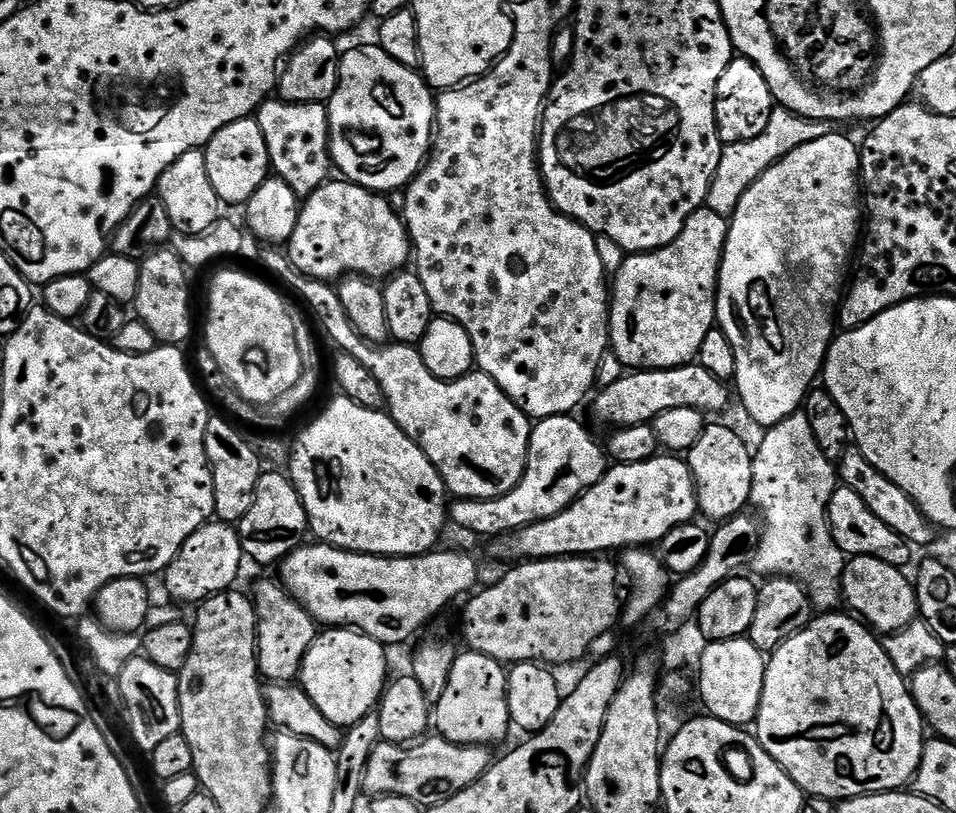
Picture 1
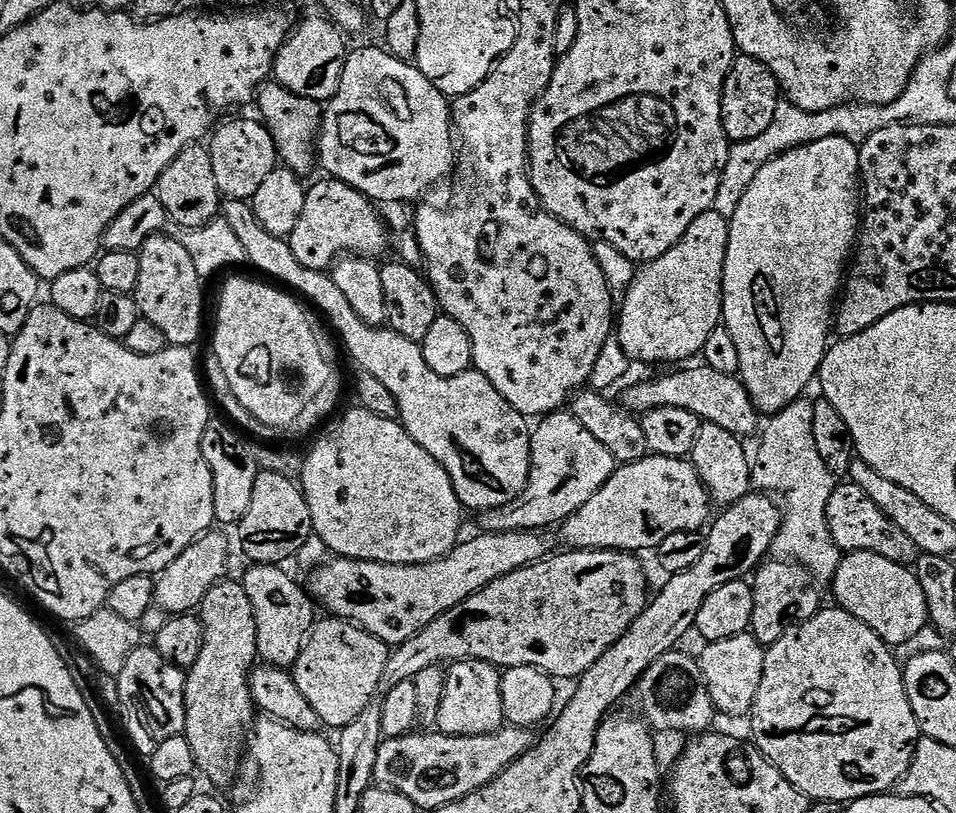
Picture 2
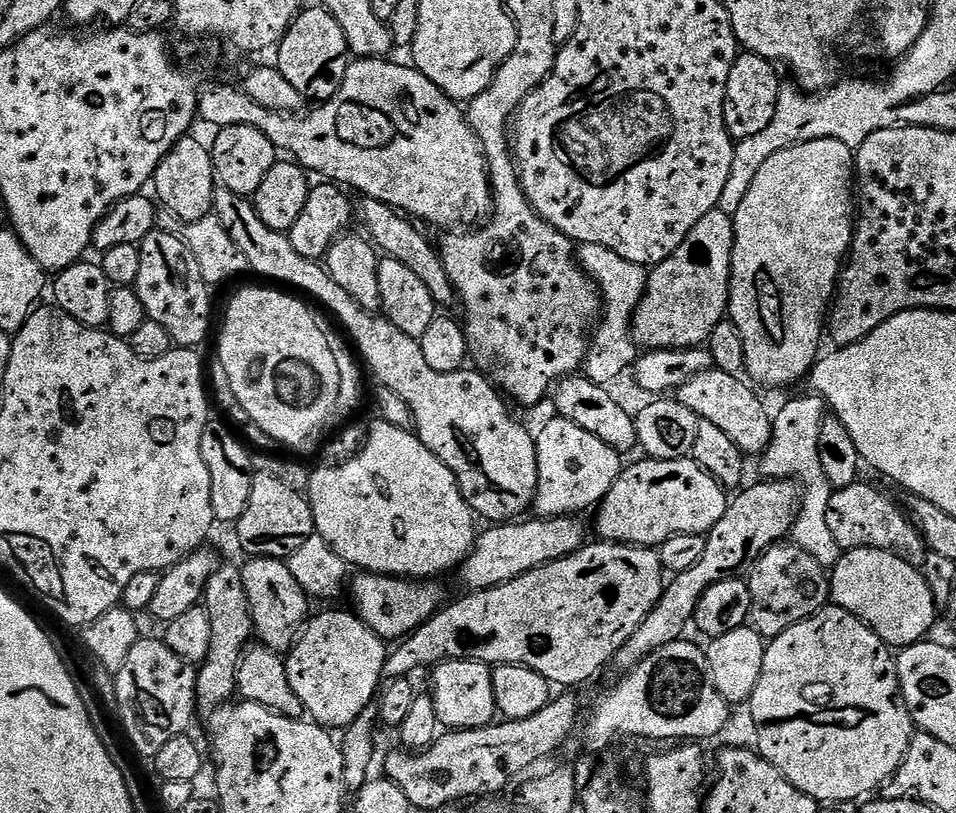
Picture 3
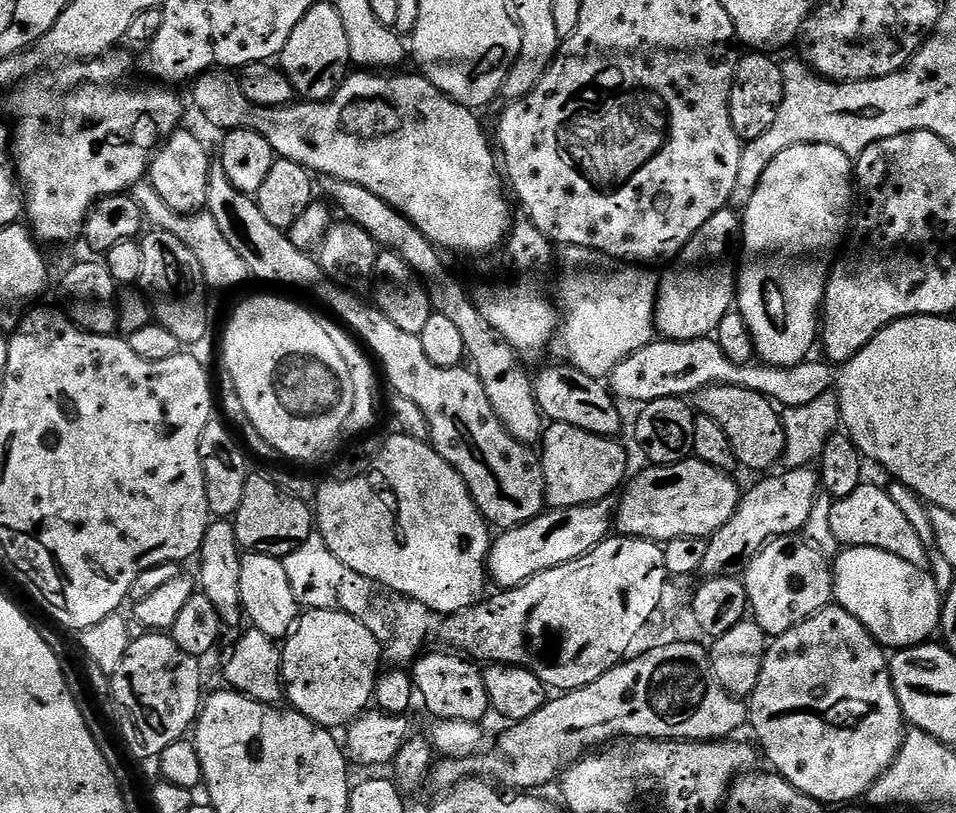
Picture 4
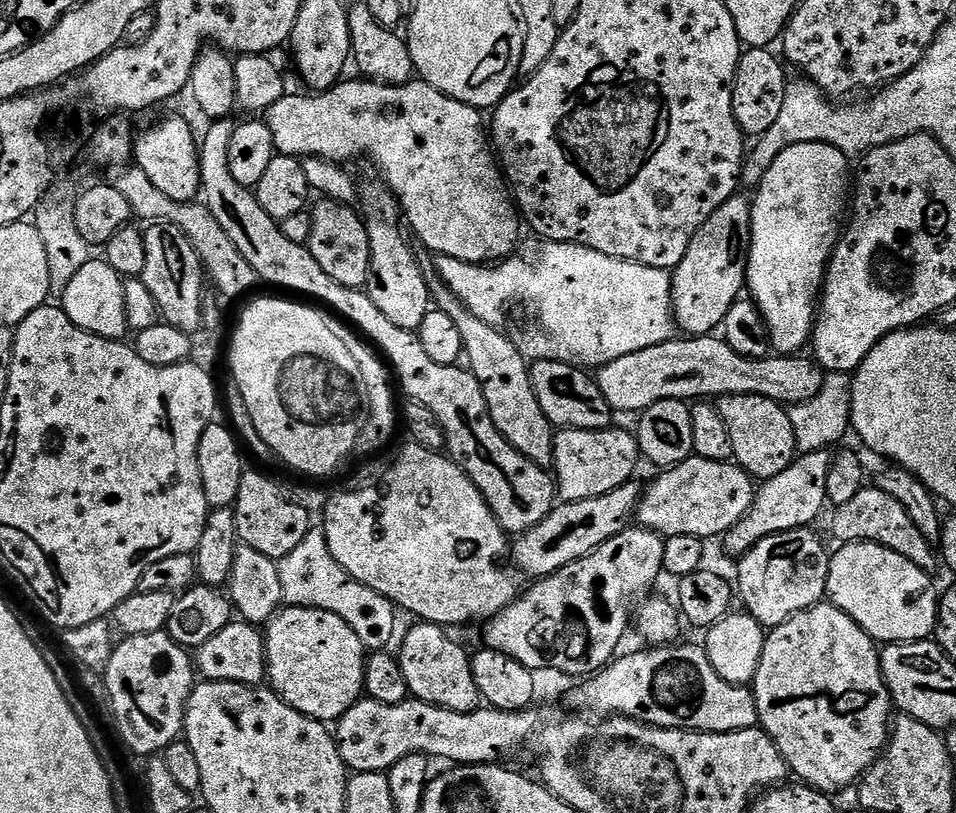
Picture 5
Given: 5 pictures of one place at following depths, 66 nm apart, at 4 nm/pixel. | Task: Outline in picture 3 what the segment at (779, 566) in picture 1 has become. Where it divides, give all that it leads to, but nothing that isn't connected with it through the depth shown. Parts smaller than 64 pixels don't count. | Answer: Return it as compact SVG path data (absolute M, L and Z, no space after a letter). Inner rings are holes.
M807 394L788 400L773 417L771 446L759 457L761 477L769 480L791 480L800 485L802 499L800 511L790 533L791 543L796 544L806 554L813 556L825 570L831 569L840 561L842 550L826 526L826 506L830 506L833 488L822 474L822 462L818 462L818 430L827 413L827 405L820 396Z

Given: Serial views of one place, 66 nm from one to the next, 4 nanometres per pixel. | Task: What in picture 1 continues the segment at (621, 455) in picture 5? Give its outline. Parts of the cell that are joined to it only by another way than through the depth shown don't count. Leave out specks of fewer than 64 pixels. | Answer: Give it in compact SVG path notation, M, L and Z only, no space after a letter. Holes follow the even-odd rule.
M569 414L535 421L533 444L528 447L526 470L518 486L497 500L457 499L450 508L451 523L476 536L504 538L534 522L562 514L562 510L569 508L586 489L595 486L606 471L606 452L601 441L599 444L576 418Z

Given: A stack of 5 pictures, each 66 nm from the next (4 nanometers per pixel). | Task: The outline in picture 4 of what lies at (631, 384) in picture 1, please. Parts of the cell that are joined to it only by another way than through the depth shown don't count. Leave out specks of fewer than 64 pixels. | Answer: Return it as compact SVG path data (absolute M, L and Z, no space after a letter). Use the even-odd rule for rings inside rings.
M711 384L695 393L694 408L699 415L714 418L714 422L722 426L722 431L726 438L730 438L732 448L736 451L736 462L741 469L749 468L752 472L760 472L756 474L764 474L783 461L784 418L768 397L742 386Z

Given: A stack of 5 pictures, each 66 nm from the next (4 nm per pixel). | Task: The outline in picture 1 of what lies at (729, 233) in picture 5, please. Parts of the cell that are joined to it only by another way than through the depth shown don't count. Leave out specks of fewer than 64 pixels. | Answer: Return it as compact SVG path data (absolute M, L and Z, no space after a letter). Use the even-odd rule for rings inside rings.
M707 206L698 209L686 222L682 234L657 252L628 254L623 257L616 281L610 284L610 348L628 370L677 368L693 363L700 347L716 322L716 284L720 280L720 259L728 237L729 221Z

